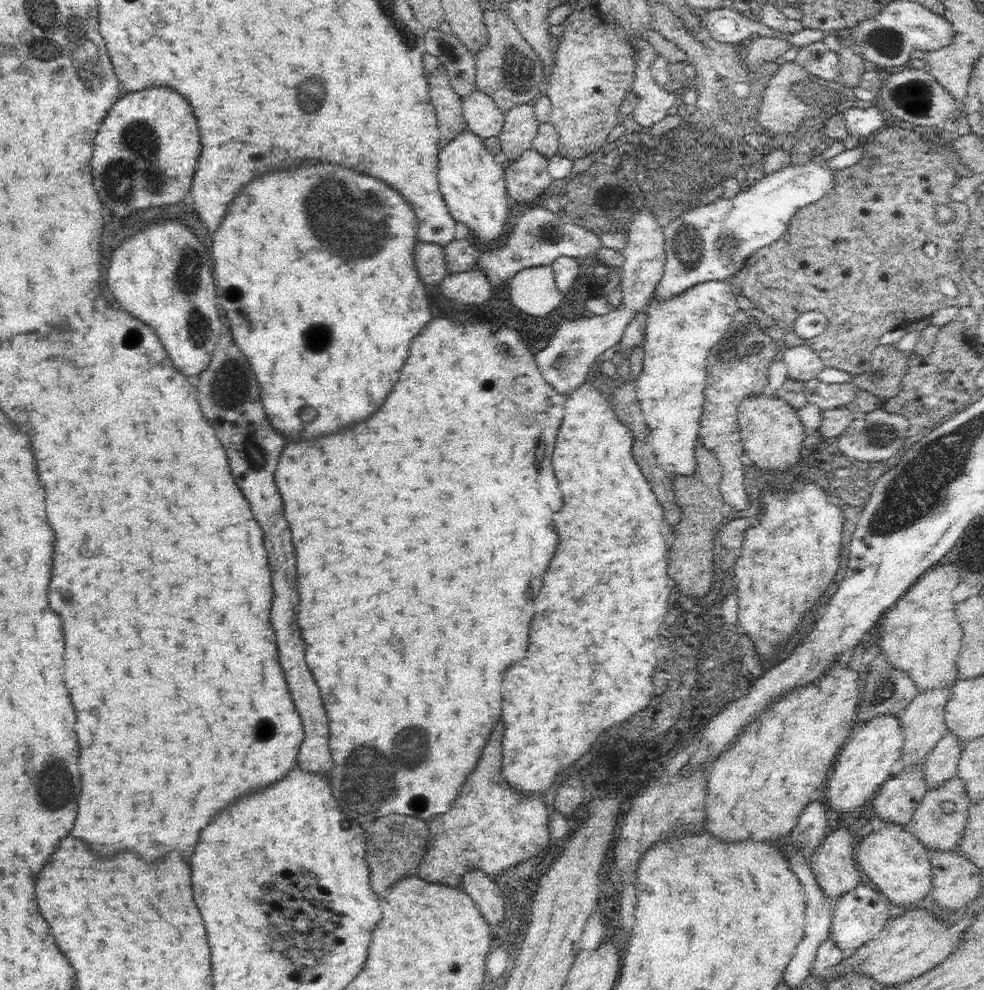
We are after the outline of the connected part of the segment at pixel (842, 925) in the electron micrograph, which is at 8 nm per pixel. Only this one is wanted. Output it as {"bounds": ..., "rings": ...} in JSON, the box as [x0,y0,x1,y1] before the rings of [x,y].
{"bounds":[829,878,888,959],"rings":[[[864,878],[854,890],[847,892],[834,902],[829,936],[843,952],[843,959],[848,959],[857,948],[876,936],[886,926],[888,920],[886,904],[887,900],[879,892],[879,888]]]}

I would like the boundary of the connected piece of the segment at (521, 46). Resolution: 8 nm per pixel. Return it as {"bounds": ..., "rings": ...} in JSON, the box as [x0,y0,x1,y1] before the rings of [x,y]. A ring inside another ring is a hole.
{"bounds":[475,2,545,112],"rings":[[[488,2],[488,7],[483,9],[483,20],[489,34],[488,43],[484,45],[475,55],[476,64],[476,88],[480,92],[495,99],[498,108],[503,112],[514,108],[518,104],[534,102],[537,97],[543,94],[545,89],[544,62],[529,43],[520,35],[514,22],[510,20],[506,12],[498,8],[497,4]]]}

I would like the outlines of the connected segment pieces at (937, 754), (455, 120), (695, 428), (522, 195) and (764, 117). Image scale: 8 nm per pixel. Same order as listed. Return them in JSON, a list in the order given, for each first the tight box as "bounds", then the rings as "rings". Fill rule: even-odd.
[{"bounds":[922,730,962,790],"rings":[[[949,730],[936,743],[922,765],[927,790],[940,788],[946,781],[957,777],[957,766],[962,749],[957,736]]]},{"bounds":[423,51,467,147],"rings":[[[425,51],[423,56],[426,79],[429,84],[429,99],[437,114],[440,129],[440,147],[448,145],[454,136],[467,128],[463,113],[463,99],[452,88],[446,68],[437,56]]]},{"bounds":[632,280,739,476],"rings":[[[712,280],[694,285],[670,300],[650,299],[647,306],[646,330],[643,340],[643,369],[632,381],[638,395],[643,419],[652,433],[652,446],[658,464],[670,476],[692,476],[697,467],[695,444],[699,440],[704,389],[707,381],[707,356],[710,349],[724,336],[739,311],[736,291],[726,281]]]},{"bounds":[504,149,553,204],"rings":[[[536,149],[524,150],[512,163],[504,161],[504,183],[508,196],[524,204],[542,202],[544,190],[553,178],[547,169],[548,158]]]},{"bounds":[757,61,856,134],"rings":[[[786,61],[768,80],[767,87],[762,94],[757,117],[765,130],[774,134],[786,134],[786,132],[796,132],[800,128],[802,120],[806,120],[806,118],[830,118],[838,112],[846,112],[849,108],[854,107],[856,100],[853,88],[842,82],[814,77],[795,61]],[[792,96],[796,96],[797,100],[802,100],[798,103],[812,104],[812,106],[794,106],[791,103]]]}]

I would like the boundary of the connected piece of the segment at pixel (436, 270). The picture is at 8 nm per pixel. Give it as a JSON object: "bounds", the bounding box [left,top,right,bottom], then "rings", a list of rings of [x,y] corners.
{"bounds":[414,241,447,285],"rings":[[[418,241],[414,245],[414,262],[420,281],[424,285],[438,285],[444,281],[447,268],[443,246]]]}

